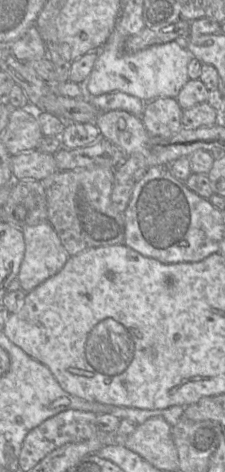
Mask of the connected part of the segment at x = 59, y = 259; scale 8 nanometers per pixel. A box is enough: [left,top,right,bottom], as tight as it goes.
[17,221,70,293]

